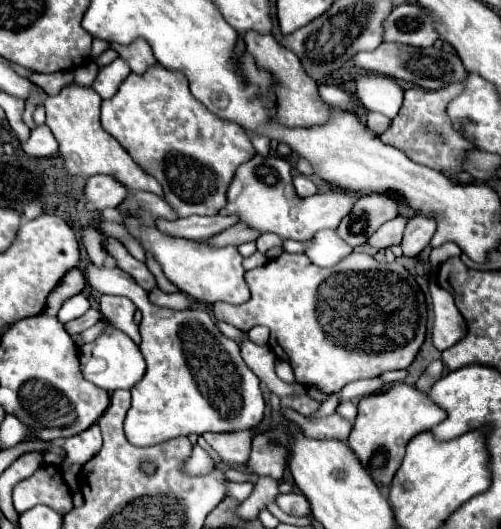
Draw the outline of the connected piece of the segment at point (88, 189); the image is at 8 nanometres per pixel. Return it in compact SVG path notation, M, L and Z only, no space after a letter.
M103 174L87 178L83 192L87 198L87 208L91 210L117 208L129 196L129 190L125 186L119 186L117 178L103 176Z

